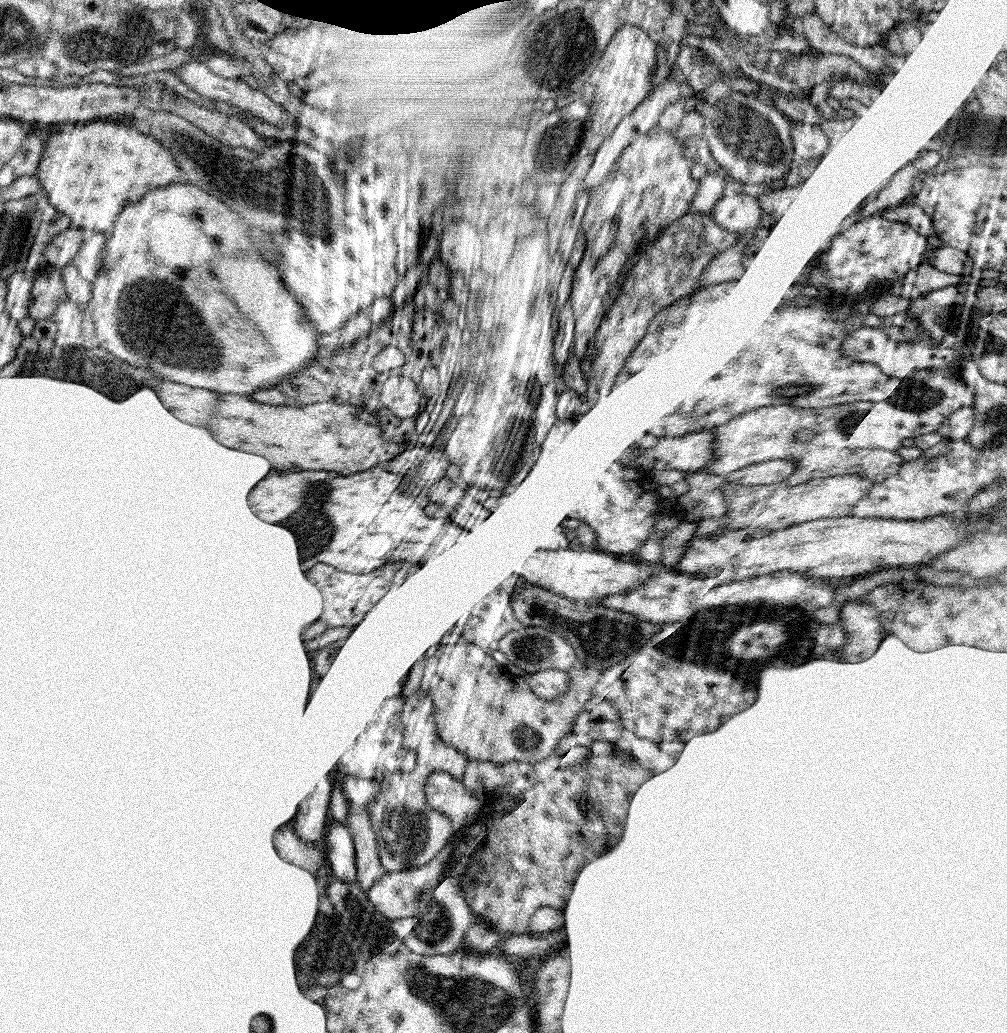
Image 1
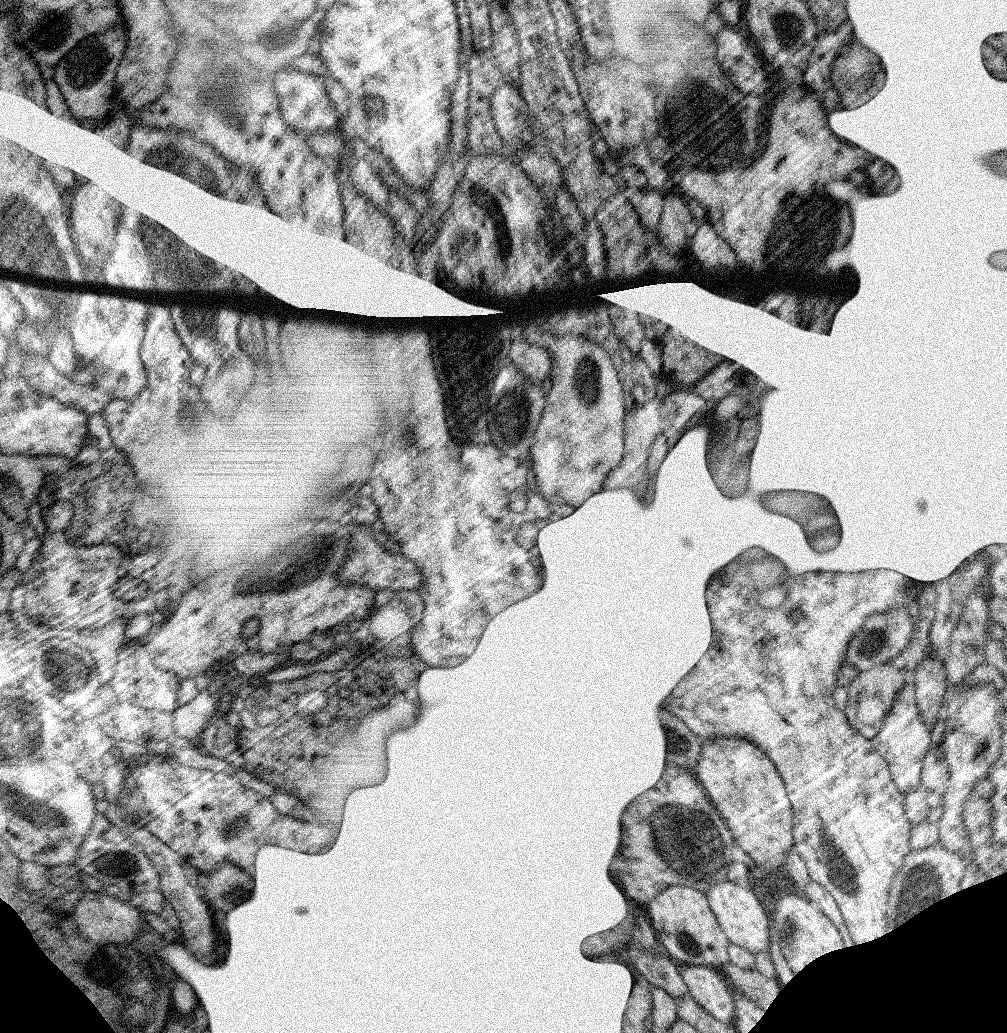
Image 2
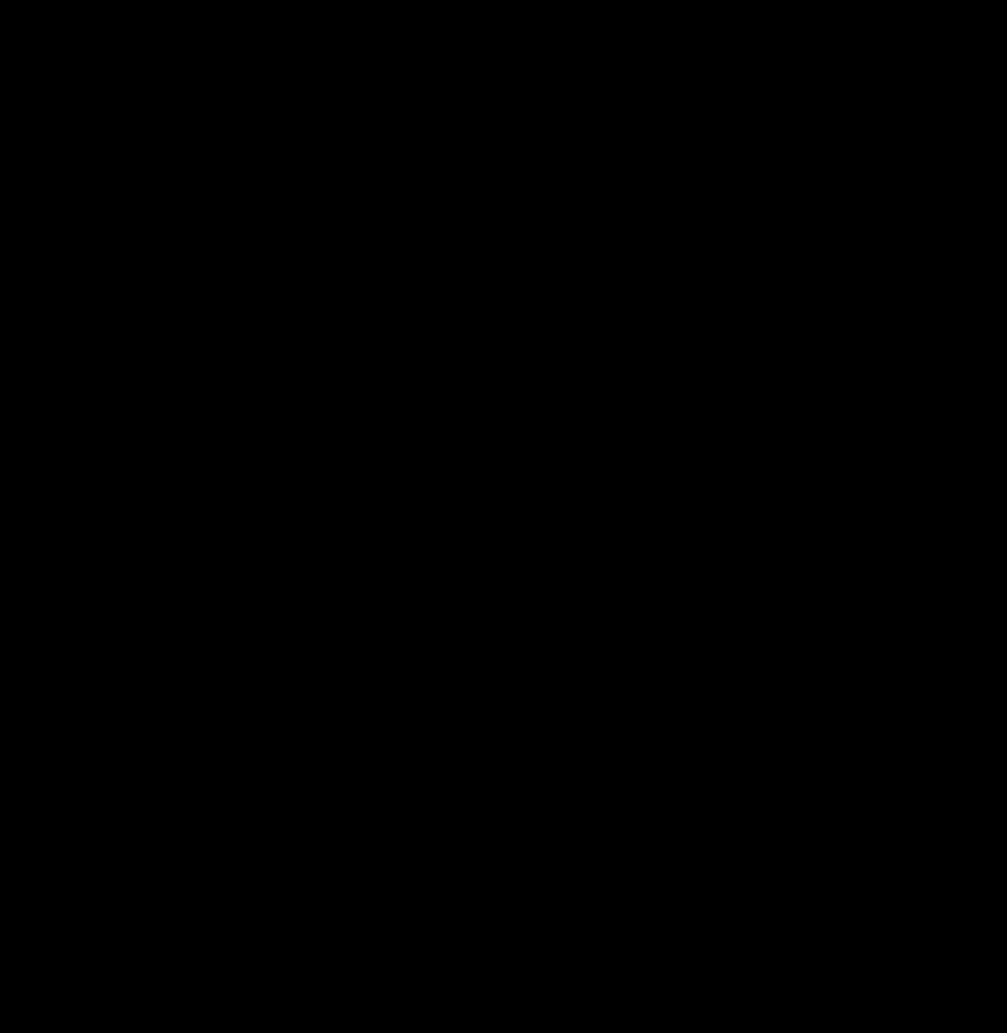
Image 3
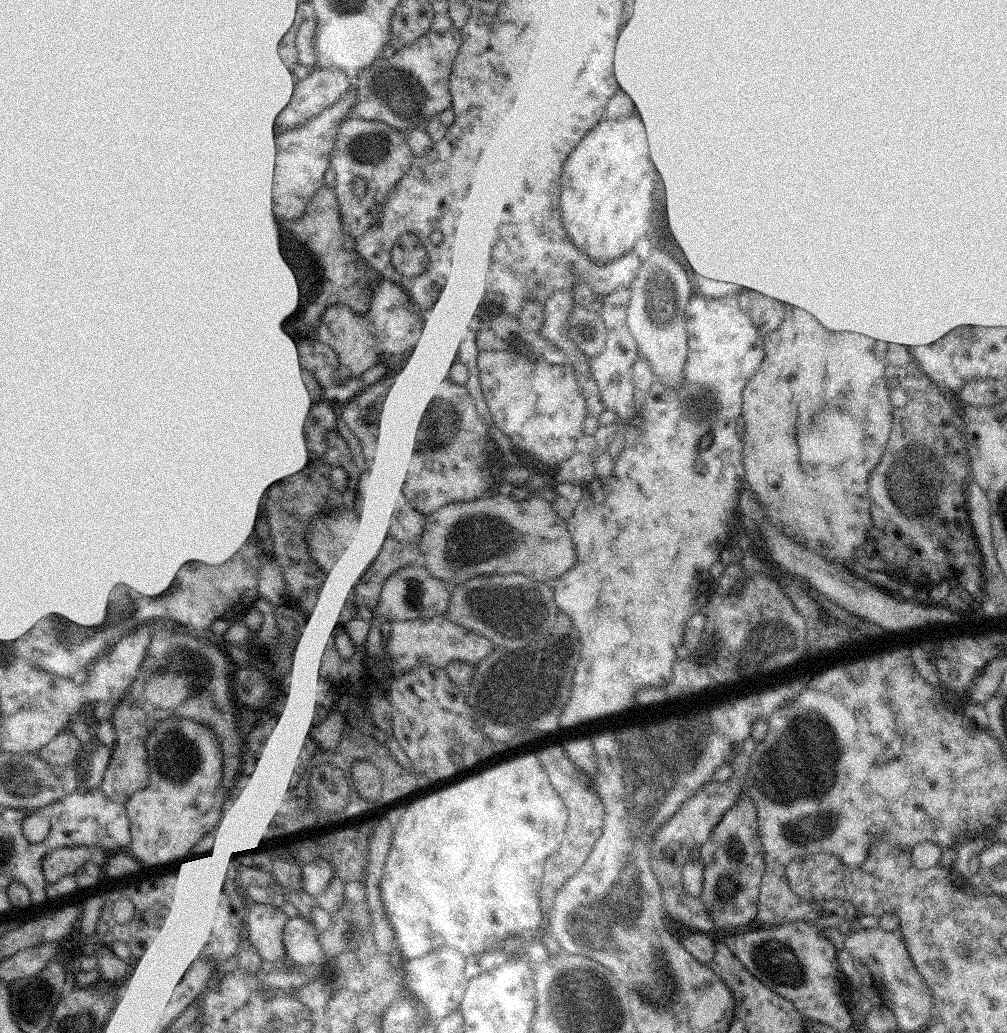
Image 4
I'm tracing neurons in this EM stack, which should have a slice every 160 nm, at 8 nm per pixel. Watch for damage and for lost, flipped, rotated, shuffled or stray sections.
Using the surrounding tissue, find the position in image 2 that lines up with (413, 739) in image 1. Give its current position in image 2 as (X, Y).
(635, 479)

